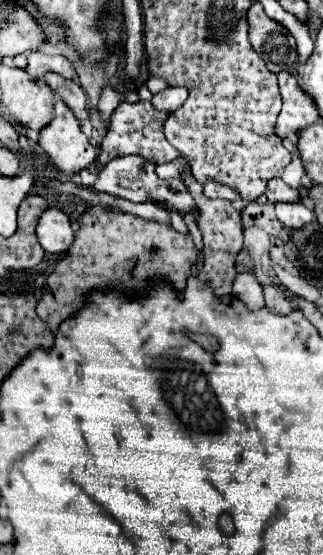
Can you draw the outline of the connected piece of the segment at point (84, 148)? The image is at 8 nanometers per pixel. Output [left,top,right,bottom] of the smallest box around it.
[40,100,98,174]

